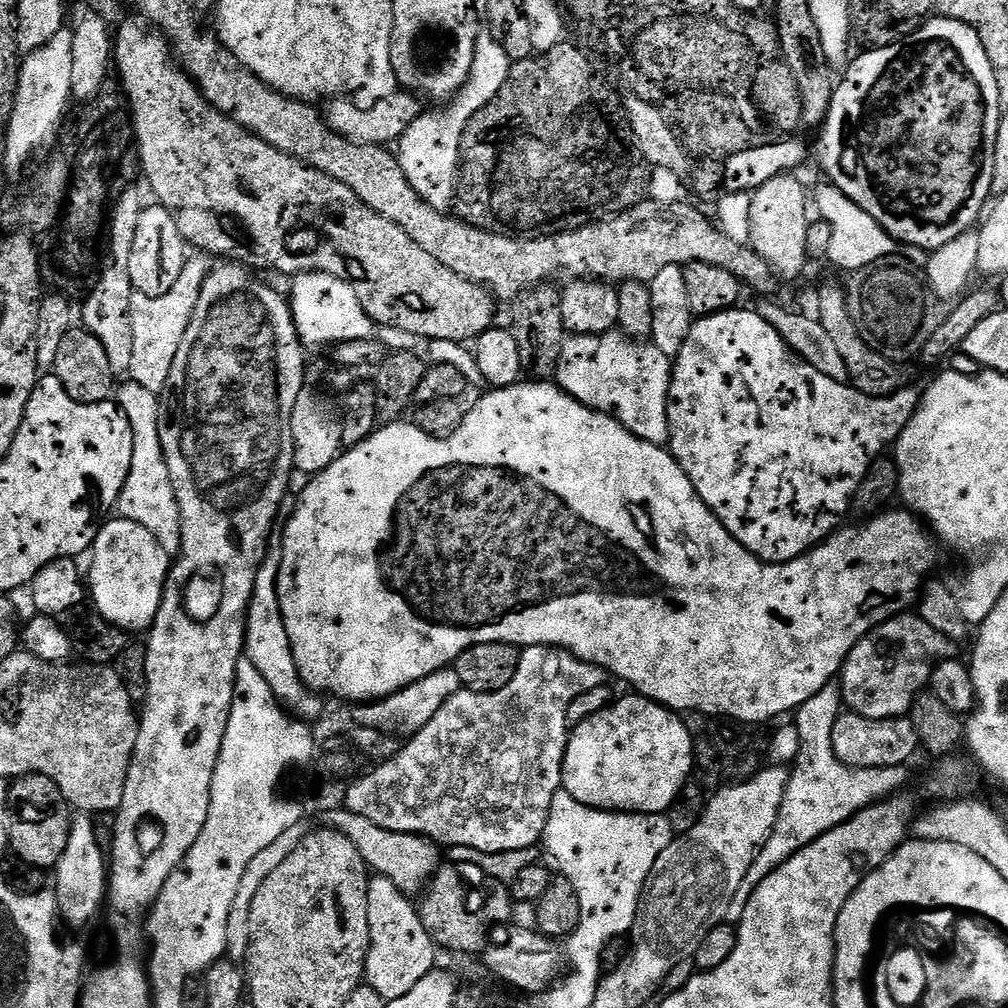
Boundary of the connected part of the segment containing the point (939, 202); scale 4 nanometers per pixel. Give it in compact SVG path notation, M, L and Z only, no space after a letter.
M939 14L933 15L918 31L901 40L899 44L864 50L861 53L849 66L848 73L841 80L839 77L838 83L833 87L828 116L818 129L820 137L816 140L816 160L820 163L821 170L829 176L827 179L830 184L861 207L866 214L870 214L893 241L901 240L912 248L928 248L927 250L946 246L946 242L954 242L954 238L958 238L963 232L971 232L977 227L992 196L994 142L998 142L998 122L1002 111L1000 84L996 81L998 73L992 67L976 31L968 24Z

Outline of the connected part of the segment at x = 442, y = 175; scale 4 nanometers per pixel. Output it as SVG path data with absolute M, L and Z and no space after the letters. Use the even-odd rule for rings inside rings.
M477 54L474 58L472 75L467 84L457 92L450 105L444 110L423 111L414 122L408 124L408 128L401 136L397 148L396 157L402 166L403 173L419 194L431 208L448 210L453 207L458 195L460 176L460 148L462 134L466 126L472 121L478 110L486 107L491 100L502 90L505 80L509 79L510 61L503 54L496 56L484 56Z

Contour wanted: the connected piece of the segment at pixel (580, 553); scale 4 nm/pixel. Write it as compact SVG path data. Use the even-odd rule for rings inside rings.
M517 382L508 388L494 388L485 391L485 396L477 402L473 408L469 407L464 414L464 420L454 430L454 434L449 436L431 436L426 434L416 425L415 422L388 422L383 426L377 427L366 442L358 446L341 451L336 460L328 468L322 469L316 475L311 477L309 485L306 486L303 493L295 501L296 509L292 512L292 517L288 520L288 525L284 528L284 537L280 540L280 569L276 575L276 589L278 590L278 602L282 606L282 618L286 622L286 634L290 634L290 646L294 654L294 662L298 666L298 674L306 682L306 686L314 692L327 694L329 697L337 696L340 700L356 700L352 702L371 702L382 700L385 696L394 694L430 674L434 674L440 668L447 668L462 653L470 650L479 644L515 644L521 649L533 648L539 644L547 644L549 648L562 648L566 652L573 652L580 660L588 660L592 664L597 664L603 668L605 673L617 676L620 680L625 680L628 684L633 684L635 691L639 695L647 696L650 700L671 708L677 714L688 712L705 712L708 716L729 716L732 720L741 720L744 724L764 724L767 720L772 720L775 716L784 716L795 713L818 690L825 688L827 684L833 683L839 677L841 668L844 667L844 659L854 650L854 646L866 634L870 634L879 626L885 624L887 620L893 620L895 616L905 615L908 608L917 603L918 593L923 589L926 581L933 575L936 568L936 548L937 541L933 533L922 523L919 516L911 511L890 512L891 510L881 511L879 514L865 519L861 528L841 527L832 533L827 540L811 548L796 560L787 560L784 564L767 564L765 560L759 560L750 550L746 550L739 544L733 536L724 529L722 522L702 502L700 495L694 490L690 478L678 466L678 462L672 456L667 447L659 444L651 444L642 438L638 438L630 430L626 430L614 418L610 418L604 412L596 412L592 408L587 408L582 402L578 402L570 394L566 394L555 382L528 382L524 384Z

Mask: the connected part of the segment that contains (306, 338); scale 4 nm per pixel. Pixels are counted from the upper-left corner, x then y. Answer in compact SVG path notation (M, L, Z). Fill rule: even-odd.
M306 272L295 277L291 284L292 316L296 319L296 329L305 345L335 346L356 339L367 340L373 335L373 322L366 310L362 310L358 294L354 294L346 280L339 280L325 272Z

